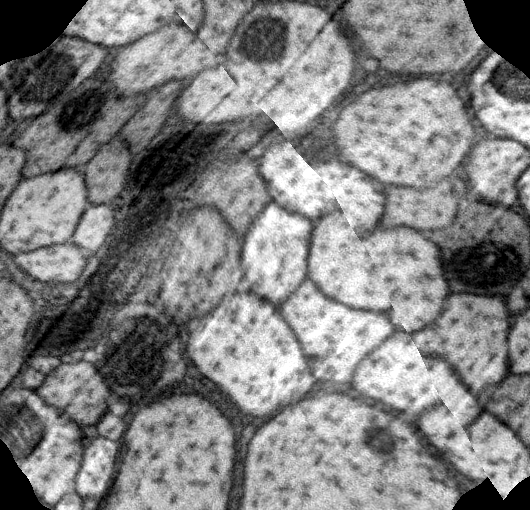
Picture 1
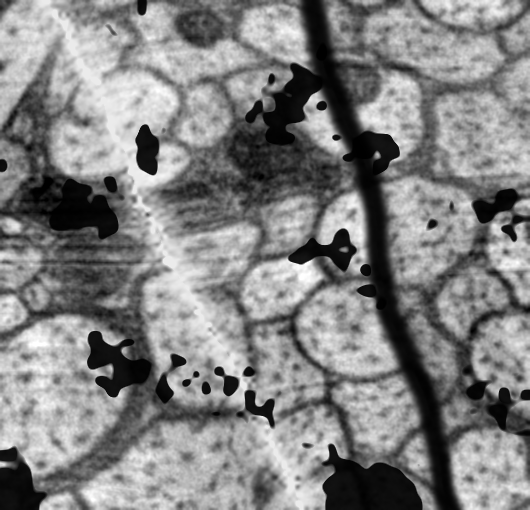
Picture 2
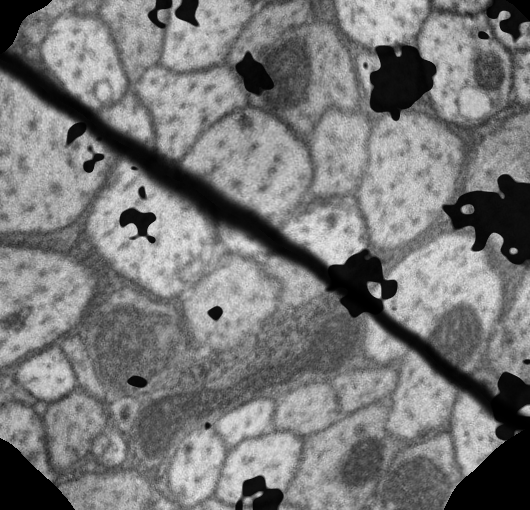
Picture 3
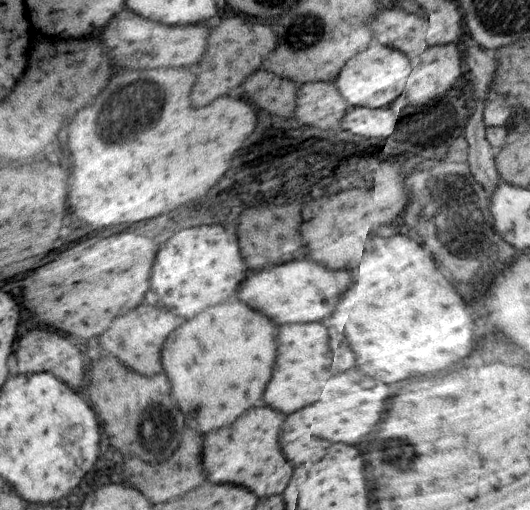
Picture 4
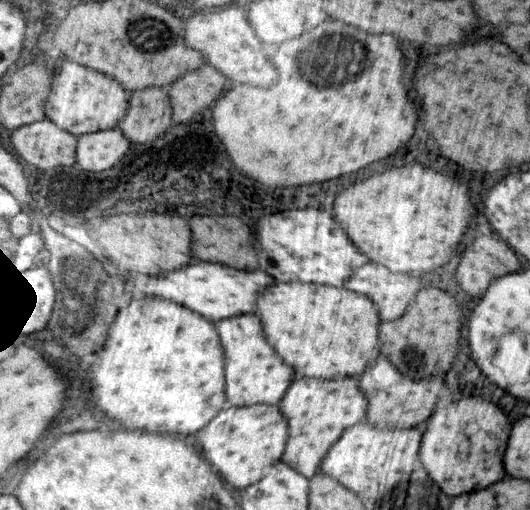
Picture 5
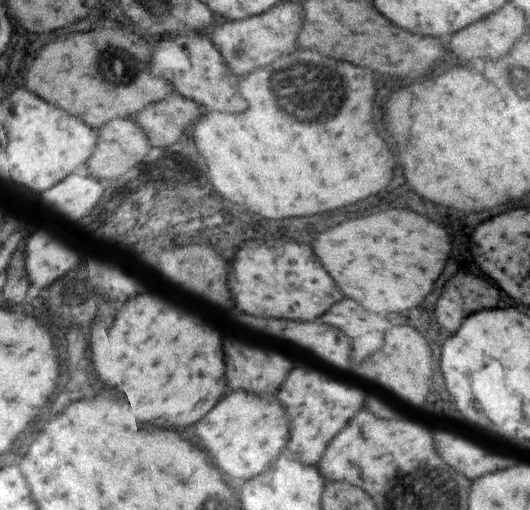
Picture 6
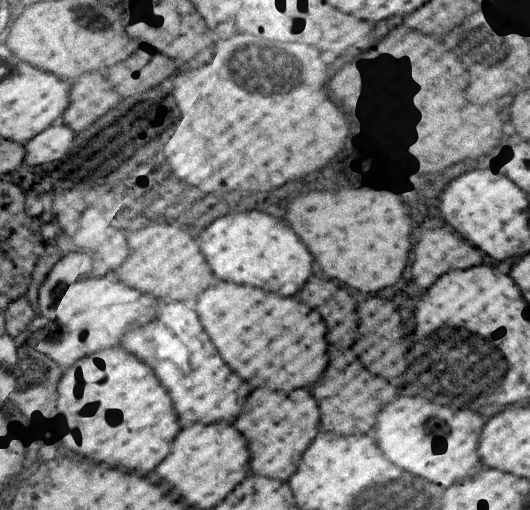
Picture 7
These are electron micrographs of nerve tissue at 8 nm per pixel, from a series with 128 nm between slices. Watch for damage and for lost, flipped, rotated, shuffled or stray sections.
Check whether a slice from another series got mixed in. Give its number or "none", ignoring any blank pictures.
none

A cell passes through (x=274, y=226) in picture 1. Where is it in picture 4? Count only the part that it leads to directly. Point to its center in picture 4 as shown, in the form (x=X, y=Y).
(x=302, y=292)

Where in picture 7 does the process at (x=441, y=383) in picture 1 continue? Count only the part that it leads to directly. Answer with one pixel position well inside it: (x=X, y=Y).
(x=209, y=461)

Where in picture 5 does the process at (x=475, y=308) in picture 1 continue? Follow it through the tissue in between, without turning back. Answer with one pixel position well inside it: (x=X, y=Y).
(x=319, y=414)

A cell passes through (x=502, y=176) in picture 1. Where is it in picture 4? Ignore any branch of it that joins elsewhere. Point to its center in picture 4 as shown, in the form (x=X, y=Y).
(x=40, y=350)

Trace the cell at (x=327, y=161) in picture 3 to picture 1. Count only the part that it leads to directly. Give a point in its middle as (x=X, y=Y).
(x=434, y=209)

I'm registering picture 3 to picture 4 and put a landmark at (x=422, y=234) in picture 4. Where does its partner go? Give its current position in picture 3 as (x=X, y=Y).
(x=147, y=309)

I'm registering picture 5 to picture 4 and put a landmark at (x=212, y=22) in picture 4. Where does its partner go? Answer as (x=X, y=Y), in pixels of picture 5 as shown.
(x=260, y=10)

